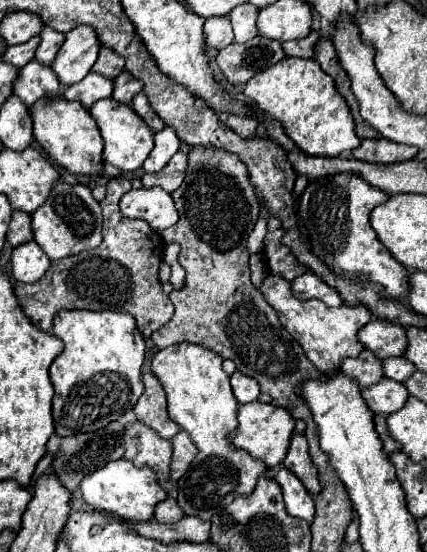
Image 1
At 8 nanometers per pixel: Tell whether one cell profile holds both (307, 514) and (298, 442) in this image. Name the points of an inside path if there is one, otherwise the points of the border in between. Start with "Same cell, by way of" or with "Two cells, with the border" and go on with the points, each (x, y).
Two cells, with the border (283, 467), (286, 467), (288, 470), (290, 470), (290, 472), (293, 472), (302, 481), (302, 484), (304, 484), (304, 486), (313, 495)

